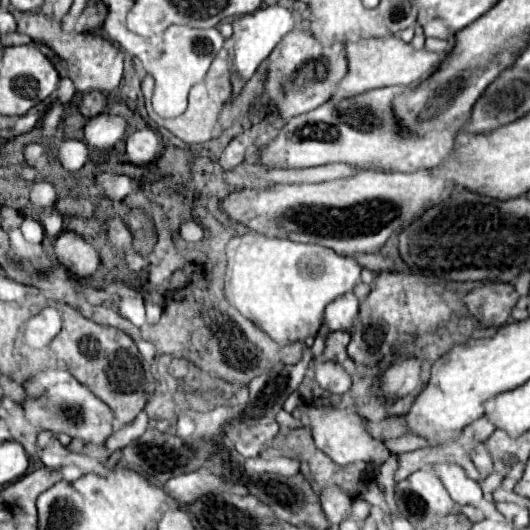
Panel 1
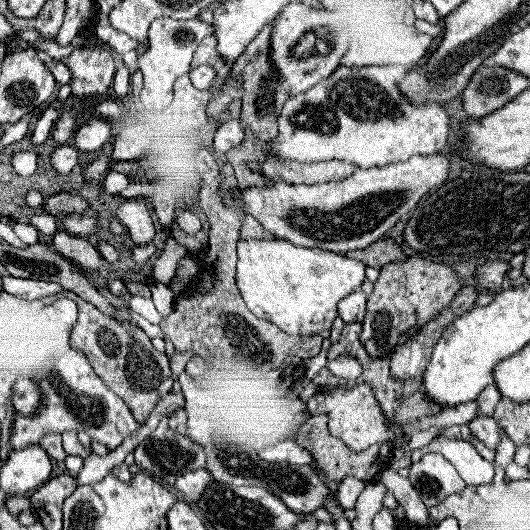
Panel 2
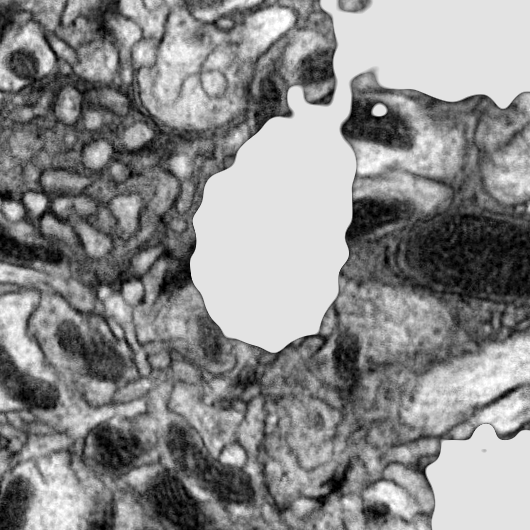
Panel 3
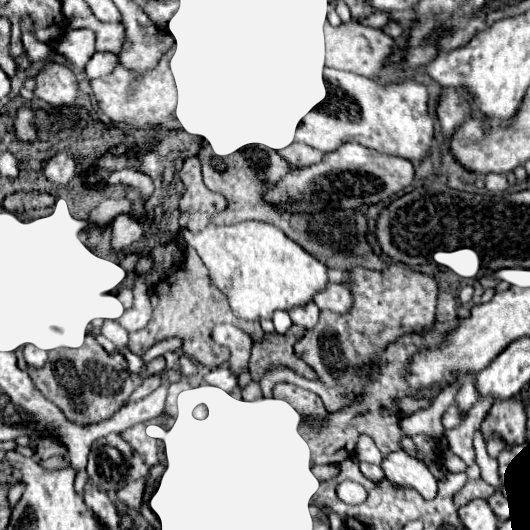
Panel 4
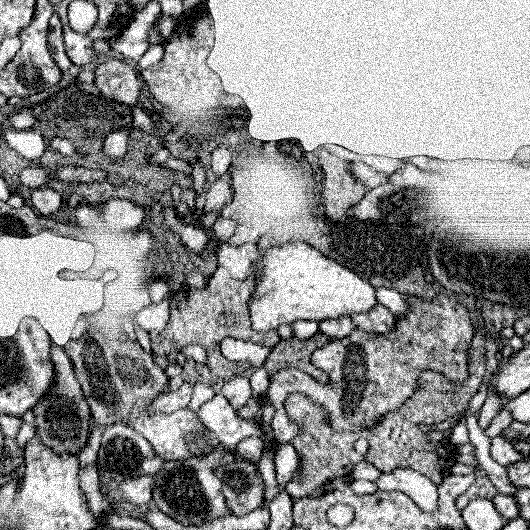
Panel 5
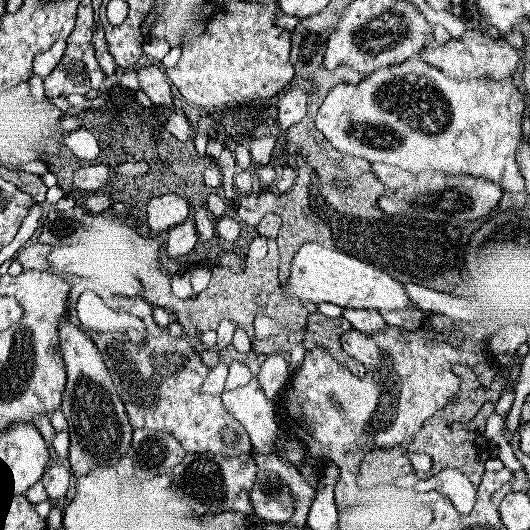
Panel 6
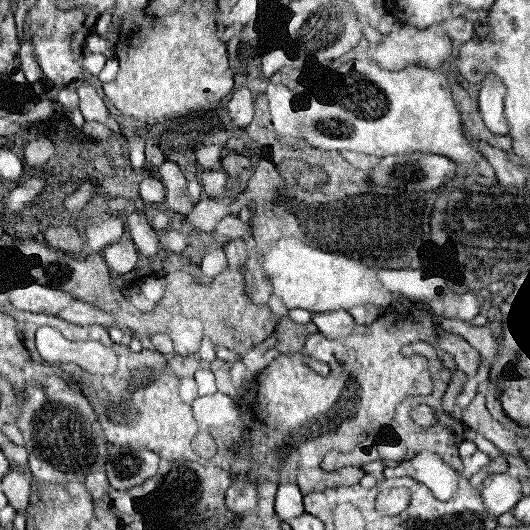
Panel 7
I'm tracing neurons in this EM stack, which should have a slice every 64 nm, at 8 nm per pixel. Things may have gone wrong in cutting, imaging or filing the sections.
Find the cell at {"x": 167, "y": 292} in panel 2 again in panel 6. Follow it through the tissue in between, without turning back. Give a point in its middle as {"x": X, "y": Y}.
{"x": 200, "y": 277}

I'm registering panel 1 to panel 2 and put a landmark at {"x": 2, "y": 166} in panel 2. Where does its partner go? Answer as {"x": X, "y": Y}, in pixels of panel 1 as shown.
{"x": 14, "y": 157}

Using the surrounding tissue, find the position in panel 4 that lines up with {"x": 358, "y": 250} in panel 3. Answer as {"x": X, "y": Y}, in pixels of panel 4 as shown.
{"x": 329, "y": 227}

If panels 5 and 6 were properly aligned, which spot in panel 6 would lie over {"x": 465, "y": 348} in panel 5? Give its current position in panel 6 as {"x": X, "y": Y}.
{"x": 493, "y": 339}

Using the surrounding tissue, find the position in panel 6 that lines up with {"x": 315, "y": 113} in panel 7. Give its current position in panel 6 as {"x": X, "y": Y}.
{"x": 369, "y": 117}

